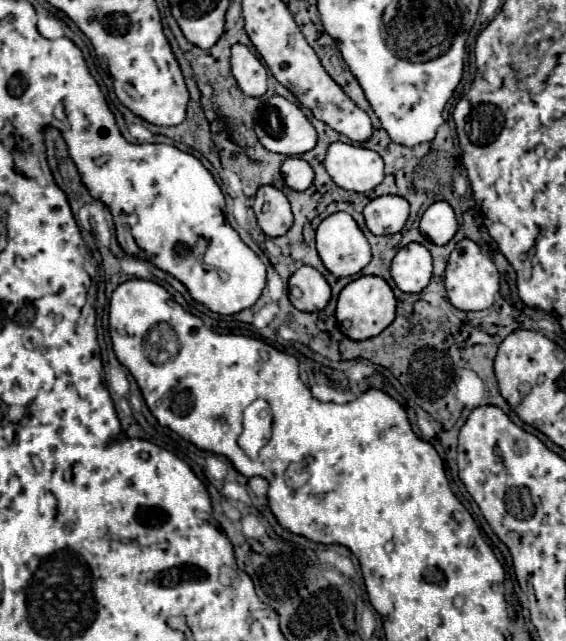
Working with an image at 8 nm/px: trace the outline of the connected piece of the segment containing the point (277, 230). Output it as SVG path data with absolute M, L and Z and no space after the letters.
M264 185L256 193L254 213L260 229L268 237L286 235L292 227L292 211L286 195L274 185Z

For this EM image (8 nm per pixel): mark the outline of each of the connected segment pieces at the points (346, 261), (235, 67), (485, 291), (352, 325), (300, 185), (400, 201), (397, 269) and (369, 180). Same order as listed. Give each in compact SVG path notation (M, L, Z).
M336 213L324 219L316 231L316 247L320 253L320 259L324 261L326 269L332 271L336 277L350 277L354 273L360 273L372 259L370 243L364 237L362 229L356 225L352 215L348 213Z
M236 43L232 47L232 75L238 81L238 87L244 91L244 95L260 97L266 93L268 71L246 45Z
M462 239L450 253L446 265L446 291L452 305L460 311L482 311L494 303L494 295L500 289L500 273L488 255L472 239Z
M366 275L358 277L352 283L348 283L338 297L338 307L336 307L336 317L340 323L340 329L344 335L350 339L370 339L380 335L396 317L396 297L390 289L390 285L376 275Z
M288 157L282 165L284 181L294 191L306 191L314 181L314 171L308 161L300 157Z
M382 195L372 199L364 207L366 227L374 235L398 233L406 225L408 215L410 215L410 205L400 195Z
M408 243L392 261L392 279L404 293L420 293L432 277L432 255L420 243Z
M336 141L328 147L324 167L334 183L346 191L372 191L384 179L382 157L366 147Z

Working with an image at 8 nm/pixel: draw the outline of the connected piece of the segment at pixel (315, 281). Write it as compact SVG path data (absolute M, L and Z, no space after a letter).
M302 265L290 277L290 301L300 311L322 311L330 301L330 285L318 269Z

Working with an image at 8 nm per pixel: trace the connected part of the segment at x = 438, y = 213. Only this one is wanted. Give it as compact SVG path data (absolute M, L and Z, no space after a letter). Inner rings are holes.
M438 201L422 215L420 231L436 245L446 245L458 229L458 221L454 209L446 201Z

